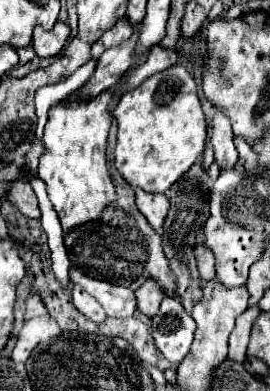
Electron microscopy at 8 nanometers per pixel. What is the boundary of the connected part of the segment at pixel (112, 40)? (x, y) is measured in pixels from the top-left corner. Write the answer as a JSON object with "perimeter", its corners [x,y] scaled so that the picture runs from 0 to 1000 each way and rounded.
{"perimeter":[[[441,49],[433,64],[426,64],[419,74],[404,74],[396,84],[381,84],[374,100],[352,105],[352,115],[344,115],[344,125],[337,125],[337,146],[344,146],[344,151],[374,146],[374,136],[381,136],[389,125],[404,125],[404,120],[433,120],[433,115],[463,110],[485,90],[493,90],[485,64],[463,64],[463,54]]]}

